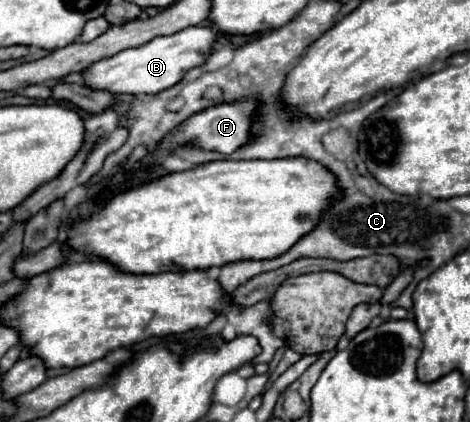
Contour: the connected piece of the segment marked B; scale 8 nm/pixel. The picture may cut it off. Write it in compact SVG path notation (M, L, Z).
M191 26L169 36L157 36L137 48L121 50L101 62L93 62L93 66L81 72L83 84L91 90L107 90L111 94L157 94L177 84L189 68L201 66L211 54L213 42L215 32L207 26Z

